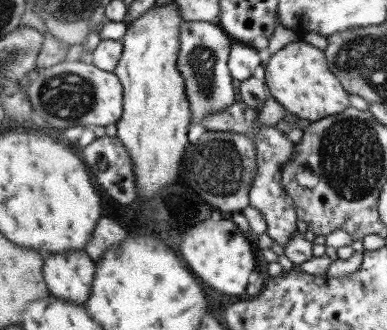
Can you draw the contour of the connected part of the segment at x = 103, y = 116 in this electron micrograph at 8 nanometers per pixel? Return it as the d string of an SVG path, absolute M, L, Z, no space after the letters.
M68 60L58 65L36 69L29 85L29 98L33 109L46 121L52 131L68 129L75 125L91 127L117 124L123 118L124 87L115 72L107 72L93 63Z

